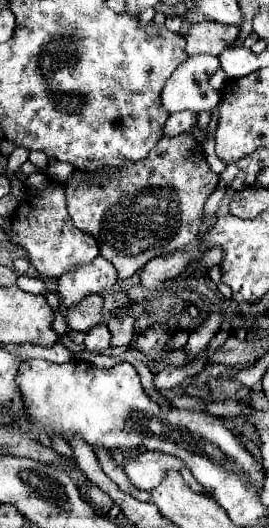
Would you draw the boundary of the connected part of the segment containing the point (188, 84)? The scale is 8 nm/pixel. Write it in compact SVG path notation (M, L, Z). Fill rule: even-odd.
M191 56L183 62L167 80L161 90L163 108L173 114L181 110L191 112L211 112L221 96L209 86L211 74L219 68L219 58L215 56Z

